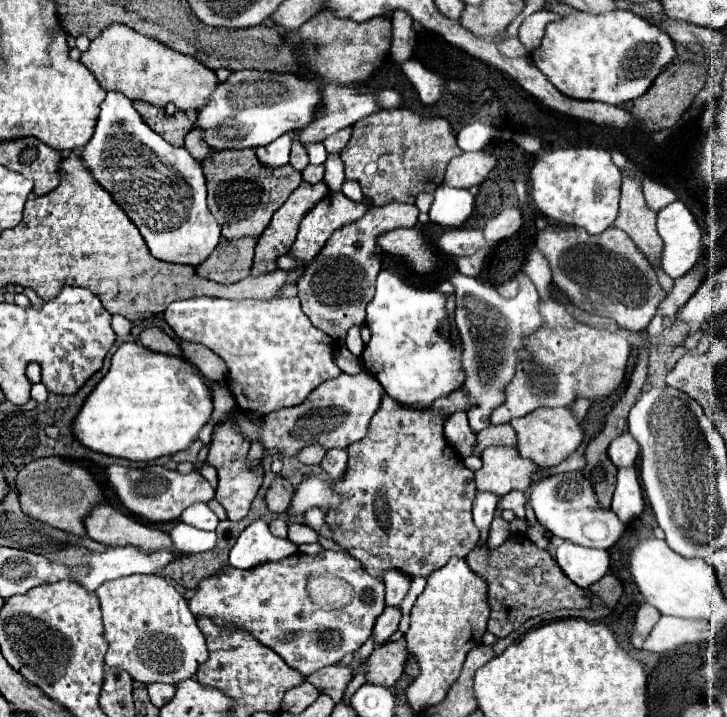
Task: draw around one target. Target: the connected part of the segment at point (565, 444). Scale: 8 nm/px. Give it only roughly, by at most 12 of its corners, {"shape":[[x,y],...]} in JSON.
{"shape":[[568,407],[512,421],[518,453],[560,465],[584,431]]}

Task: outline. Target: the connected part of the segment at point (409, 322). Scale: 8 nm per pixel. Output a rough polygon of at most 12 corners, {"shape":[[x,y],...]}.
{"shape":[[378,275],[362,365],[398,403],[464,385],[440,291]]}

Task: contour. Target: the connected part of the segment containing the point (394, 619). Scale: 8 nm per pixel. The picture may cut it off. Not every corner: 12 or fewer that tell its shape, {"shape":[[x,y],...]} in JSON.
{"shape":[[386,607],[378,617],[376,645],[388,641],[398,631],[402,611]]}

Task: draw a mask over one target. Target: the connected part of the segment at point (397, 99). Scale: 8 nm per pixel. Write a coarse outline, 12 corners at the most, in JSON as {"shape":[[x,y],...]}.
{"shape":[[394,89],[378,91],[380,109],[402,109],[404,99]]}

